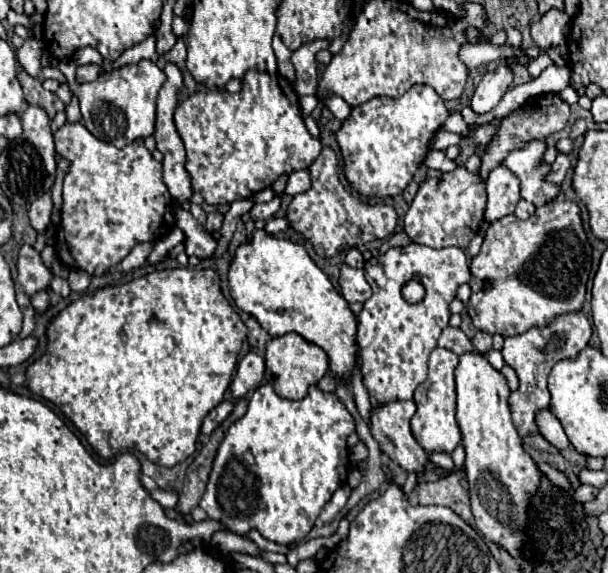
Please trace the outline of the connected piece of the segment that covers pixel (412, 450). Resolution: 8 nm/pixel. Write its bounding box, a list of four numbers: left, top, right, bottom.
[370,400,426,472]

